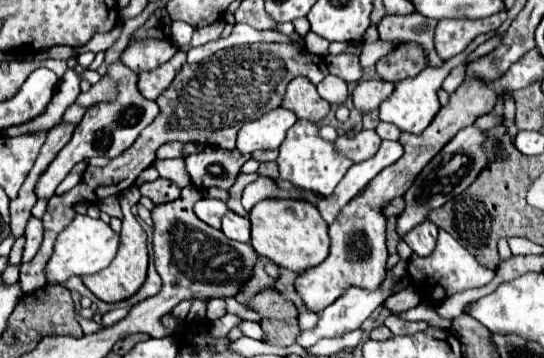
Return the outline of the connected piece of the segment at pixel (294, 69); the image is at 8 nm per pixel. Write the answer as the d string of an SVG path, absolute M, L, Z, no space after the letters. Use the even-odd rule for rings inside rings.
M255 42L255 44L243 44L243 46L231 46L225 50L219 50L211 58L199 62L199 64L183 64L181 72L173 78L173 84L161 92L161 96L155 100L161 108L159 116L139 134L139 138L117 158L109 160L103 168L89 166L85 170L83 180L69 190L63 196L53 196L47 204L47 212L43 216L43 228L45 238L35 254L35 258L29 264L21 264L21 286L23 292L33 294L39 290L45 280L45 264L49 262L49 256L53 254L53 244L57 234L71 222L71 208L75 202L99 202L107 196L117 196L119 192L133 186L137 176L153 164L155 152L161 144L171 140L181 142L195 142L203 146L219 146L225 150L235 148L235 136L239 128L255 120L273 108L277 108L283 100L285 86L297 78L305 76L313 84L319 84L329 74L325 58L311 54L311 52L299 52L291 44L267 44L267 42Z

